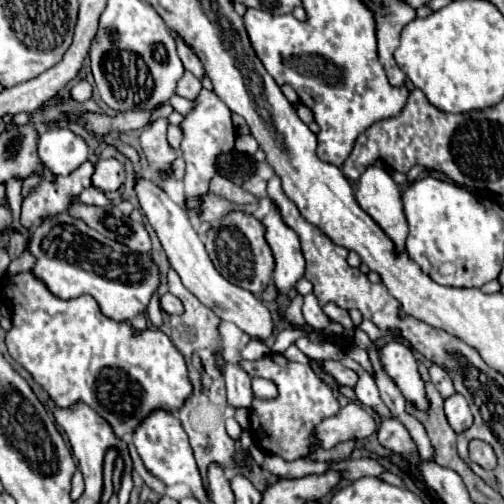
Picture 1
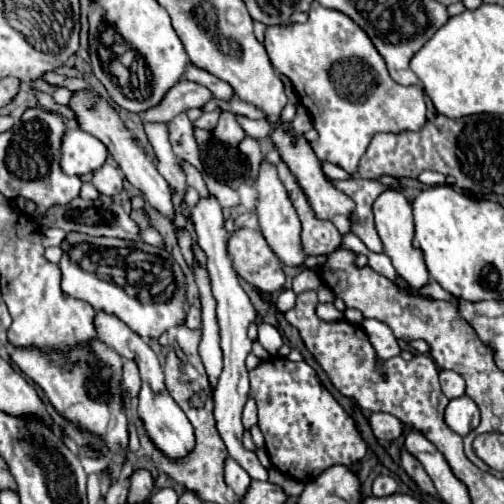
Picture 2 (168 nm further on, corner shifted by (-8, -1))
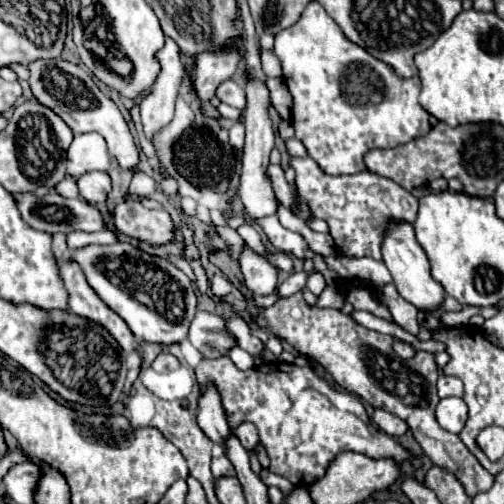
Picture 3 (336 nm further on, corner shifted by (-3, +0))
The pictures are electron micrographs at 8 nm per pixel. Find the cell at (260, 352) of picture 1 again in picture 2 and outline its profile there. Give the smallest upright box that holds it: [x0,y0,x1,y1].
[258,324,282,356]

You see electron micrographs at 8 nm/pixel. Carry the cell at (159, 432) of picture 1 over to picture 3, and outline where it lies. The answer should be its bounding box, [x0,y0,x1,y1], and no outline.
[57,259,139,353]

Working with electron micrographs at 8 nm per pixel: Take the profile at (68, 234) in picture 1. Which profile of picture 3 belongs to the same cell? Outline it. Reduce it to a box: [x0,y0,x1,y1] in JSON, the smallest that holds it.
[69,243,195,343]

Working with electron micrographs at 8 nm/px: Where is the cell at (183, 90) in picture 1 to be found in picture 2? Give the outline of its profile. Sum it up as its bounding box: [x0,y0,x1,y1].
[142,80,212,122]

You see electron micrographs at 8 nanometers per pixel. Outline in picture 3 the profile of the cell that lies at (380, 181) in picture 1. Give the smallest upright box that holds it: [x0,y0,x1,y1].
[381,221,445,311]

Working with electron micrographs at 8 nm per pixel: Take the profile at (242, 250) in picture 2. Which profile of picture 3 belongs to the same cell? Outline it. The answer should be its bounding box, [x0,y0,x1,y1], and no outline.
[239,245,277,295]

